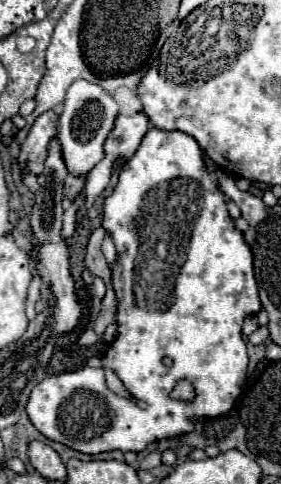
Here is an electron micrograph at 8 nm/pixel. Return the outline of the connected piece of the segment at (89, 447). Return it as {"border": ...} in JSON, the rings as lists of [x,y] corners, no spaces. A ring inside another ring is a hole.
{"border":[[[152,127],[146,137],[142,139],[140,147],[136,149],[136,153],[126,161],[126,165],[122,167],[120,171],[120,181],[114,189],[114,193],[110,197],[104,199],[104,211],[102,211],[102,227],[106,231],[112,233],[112,239],[114,239],[114,245],[116,245],[116,251],[118,251],[118,259],[112,263],[112,285],[114,285],[114,291],[116,291],[116,299],[118,299],[118,337],[116,341],[110,345],[110,349],[106,351],[106,355],[102,357],[102,367],[84,367],[84,369],[78,369],[78,371],[70,371],[70,373],[60,373],[60,375],[52,375],[52,377],[46,377],[44,381],[40,381],[32,393],[30,393],[30,399],[28,399],[28,405],[26,405],[26,413],[32,421],[32,425],[50,441],[58,441],[74,451],[80,451],[80,453],[86,453],[86,455],[98,455],[98,453],[104,453],[104,451],[114,451],[114,449],[120,449],[122,453],[126,451],[134,451],[134,453],[140,453],[144,451],[148,445],[156,443],[156,441],[162,441],[162,439],[174,439],[174,437],[182,437],[186,433],[192,433],[194,431],[194,423],[192,419],[194,417],[208,417],[208,419],[214,419],[214,417],[220,417],[224,413],[228,413],[234,405],[234,401],[238,399],[244,383],[246,383],[246,369],[248,369],[248,355],[246,355],[246,343],[242,339],[242,323],[246,317],[250,315],[258,315],[262,305],[260,305],[260,299],[258,299],[258,285],[256,285],[256,277],[254,277],[254,267],[252,267],[252,253],[250,253],[250,247],[242,235],[240,229],[236,229],[234,225],[234,219],[228,215],[228,209],[226,209],[226,197],[224,193],[218,189],[218,185],[212,181],[211,175],[206,171],[206,165],[204,165],[204,159],[202,159],[202,151],[198,147],[198,143],[182,133],[182,131],[160,131],[156,127]],[[164,357],[170,357],[172,359],[172,365],[166,367],[162,363]],[[106,369],[114,371],[118,375],[118,379],[124,383],[124,387],[128,389],[130,397],[120,397],[116,393],[110,393],[108,387],[106,387]],[[178,381],[190,381],[194,385],[194,399],[192,401],[180,401],[180,399],[172,399],[170,393],[174,391],[176,383]],[[138,403],[146,403],[146,409],[142,409]]]}

